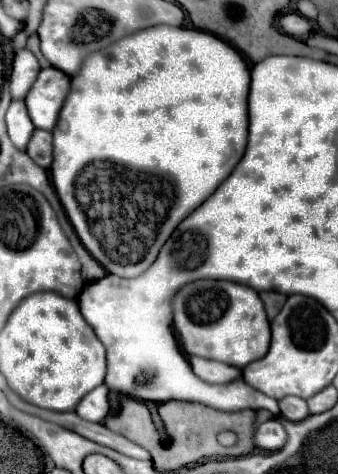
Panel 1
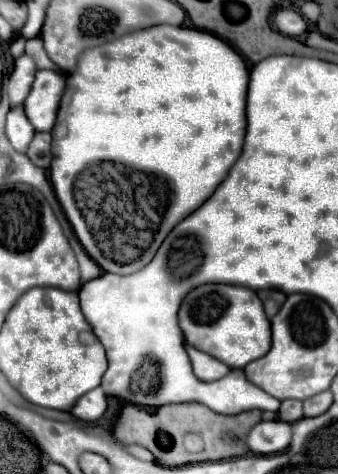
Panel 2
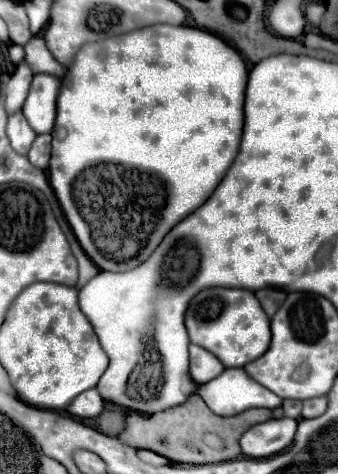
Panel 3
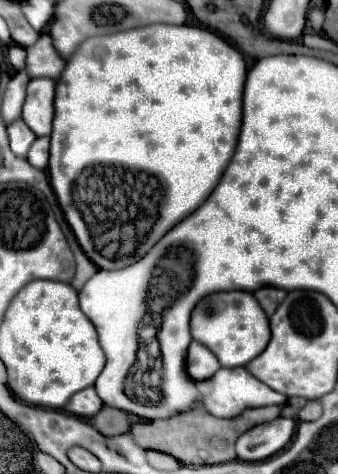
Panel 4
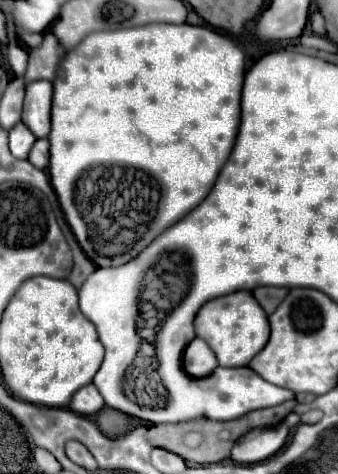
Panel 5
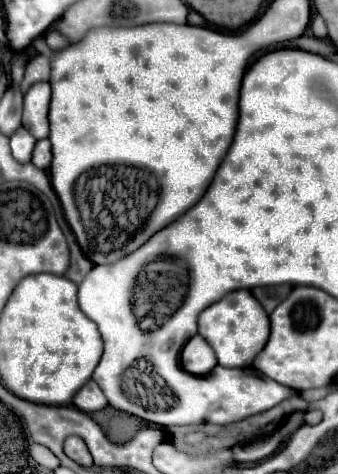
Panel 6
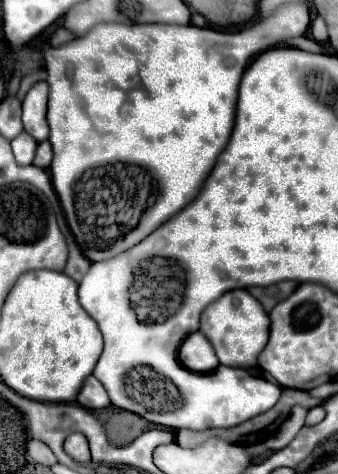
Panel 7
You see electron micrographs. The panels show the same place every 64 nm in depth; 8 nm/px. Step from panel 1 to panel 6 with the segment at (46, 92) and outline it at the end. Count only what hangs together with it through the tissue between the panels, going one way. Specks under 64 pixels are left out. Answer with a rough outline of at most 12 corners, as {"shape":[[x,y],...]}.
{"shape":[[48,82],[24,94],[22,126],[36,140],[48,136]]}

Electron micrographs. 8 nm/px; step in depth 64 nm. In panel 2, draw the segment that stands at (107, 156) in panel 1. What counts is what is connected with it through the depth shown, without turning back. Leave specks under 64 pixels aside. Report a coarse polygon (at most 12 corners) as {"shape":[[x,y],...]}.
{"shape":[[168,24],[82,52],[50,180],[120,276],[228,176],[248,68]]}

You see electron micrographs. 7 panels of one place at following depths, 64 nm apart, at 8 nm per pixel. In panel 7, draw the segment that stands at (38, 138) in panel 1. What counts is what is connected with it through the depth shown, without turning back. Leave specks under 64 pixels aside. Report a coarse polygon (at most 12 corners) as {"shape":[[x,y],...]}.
{"shape":[[44,140],[36,148],[34,164],[48,168],[52,162],[50,142]]}

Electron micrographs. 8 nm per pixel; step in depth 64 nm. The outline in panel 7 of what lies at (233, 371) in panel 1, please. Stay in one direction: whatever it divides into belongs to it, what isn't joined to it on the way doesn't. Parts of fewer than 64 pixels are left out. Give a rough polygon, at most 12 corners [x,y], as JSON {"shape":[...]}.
{"shape":[[194,332],[178,358],[188,370],[212,372],[220,364],[212,344]]}

